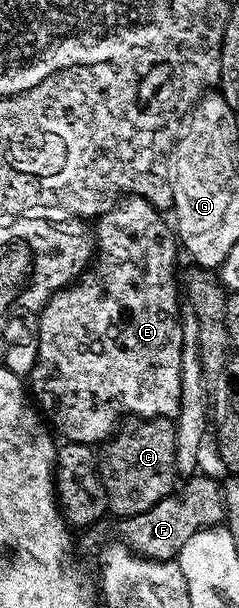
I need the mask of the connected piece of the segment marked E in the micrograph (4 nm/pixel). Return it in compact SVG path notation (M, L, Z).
M134 196L131 198L121 198L113 204L112 209L109 212L103 212L94 224L94 244L98 251L95 253L94 259L90 267L81 274L80 279L69 284L68 287L63 288L61 292L56 292L48 300L46 307L39 309L38 319L40 325L38 326L38 362L34 366L30 377L30 392L34 397L35 403L38 405L39 411L46 417L47 423L51 425L57 433L58 431L64 435L65 441L73 440L79 444L91 444L93 446L100 446L105 443L117 431L119 422L123 416L136 416L132 418L139 418L140 420L152 420L155 416L160 416L163 420L175 421L178 410L180 409L180 395L182 394L182 326L180 325L180 318L182 315L182 307L180 308L180 296L176 293L176 248L178 252L178 240L175 235L164 225L161 209L155 208L155 206L148 200L143 200L140 196Z

